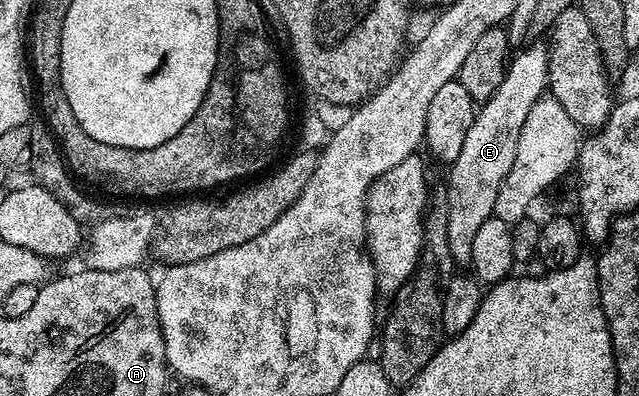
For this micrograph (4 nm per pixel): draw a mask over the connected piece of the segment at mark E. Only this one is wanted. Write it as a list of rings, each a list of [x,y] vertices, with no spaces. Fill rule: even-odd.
[[[527,43],[509,57],[500,86],[474,113],[474,121],[468,126],[468,135],[460,149],[460,158],[449,165],[450,189],[444,196],[448,206],[448,246],[459,265],[469,265],[472,238],[476,238],[480,225],[494,215],[496,194],[500,194],[500,186],[516,158],[520,126],[524,126],[528,110],[532,110],[534,103],[547,91],[549,79],[549,47],[545,43]]]

